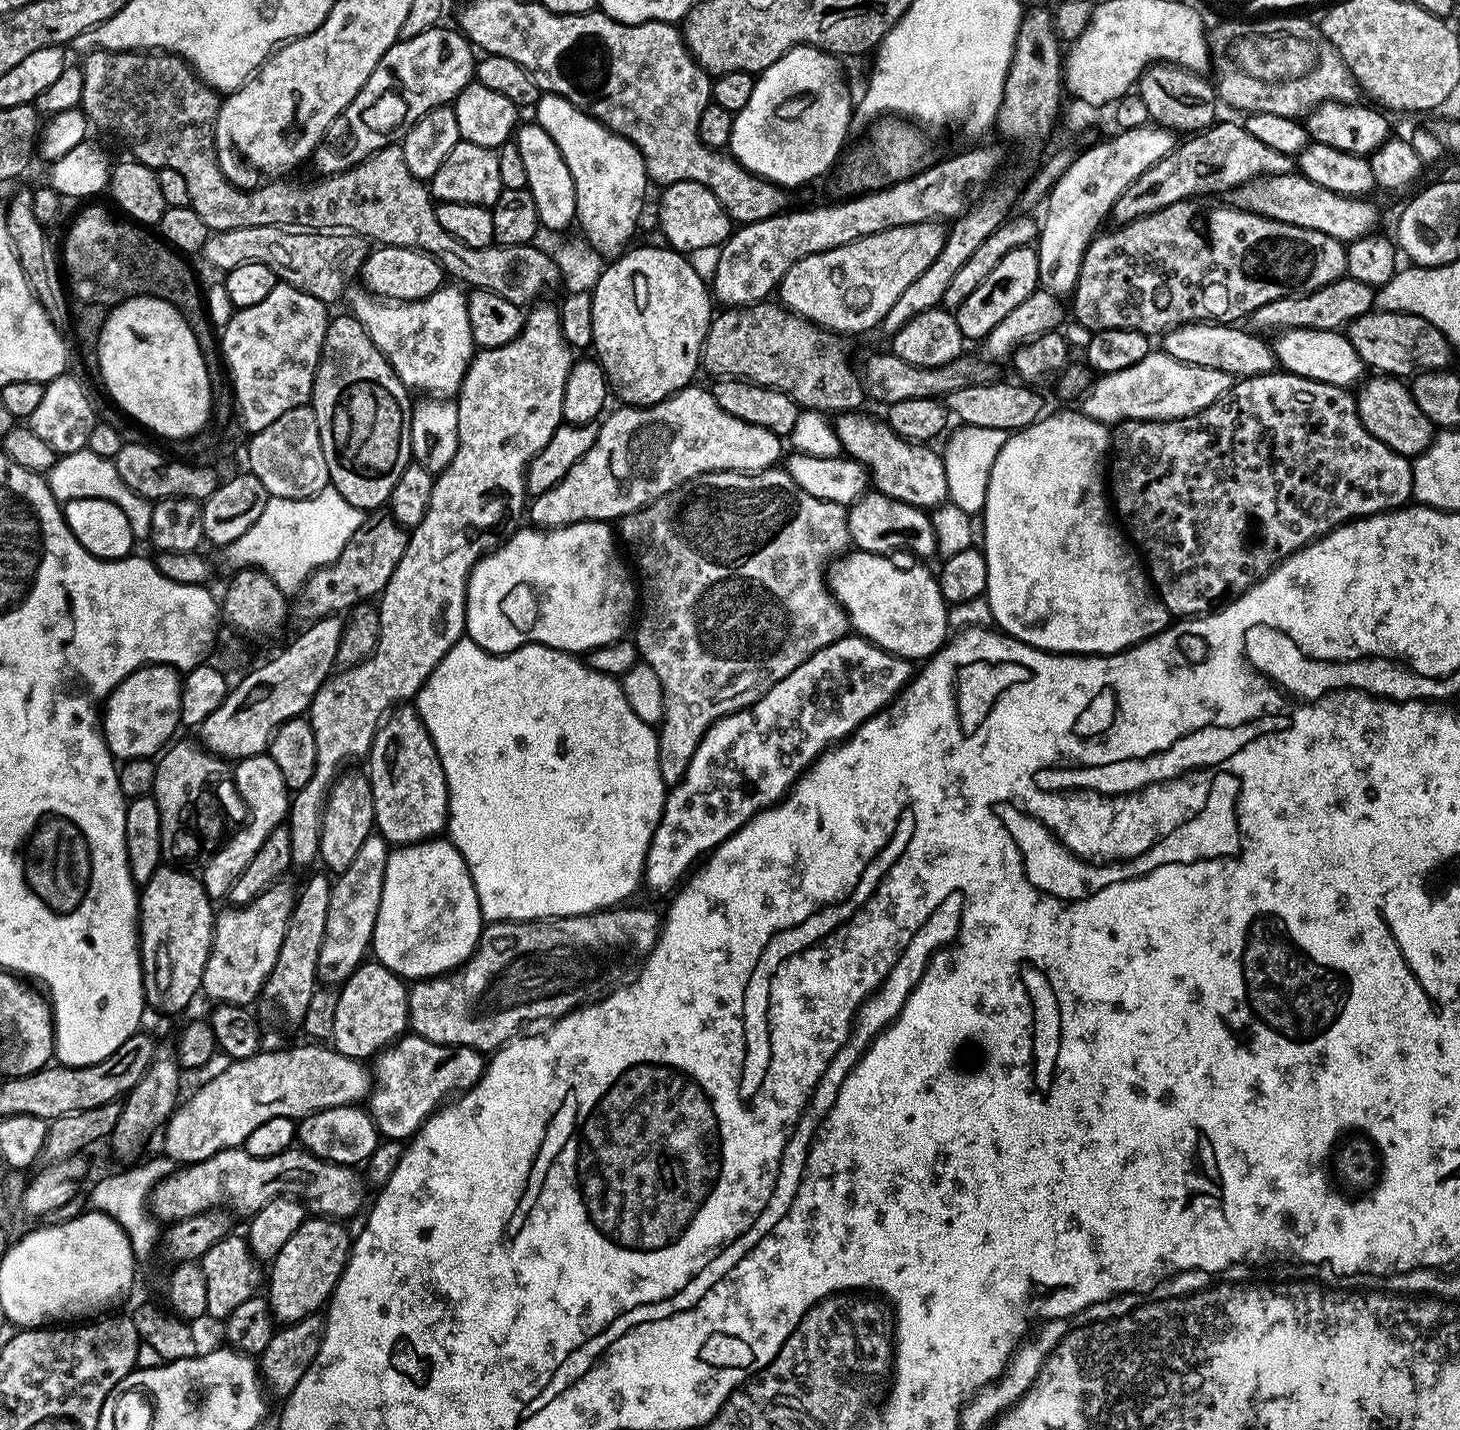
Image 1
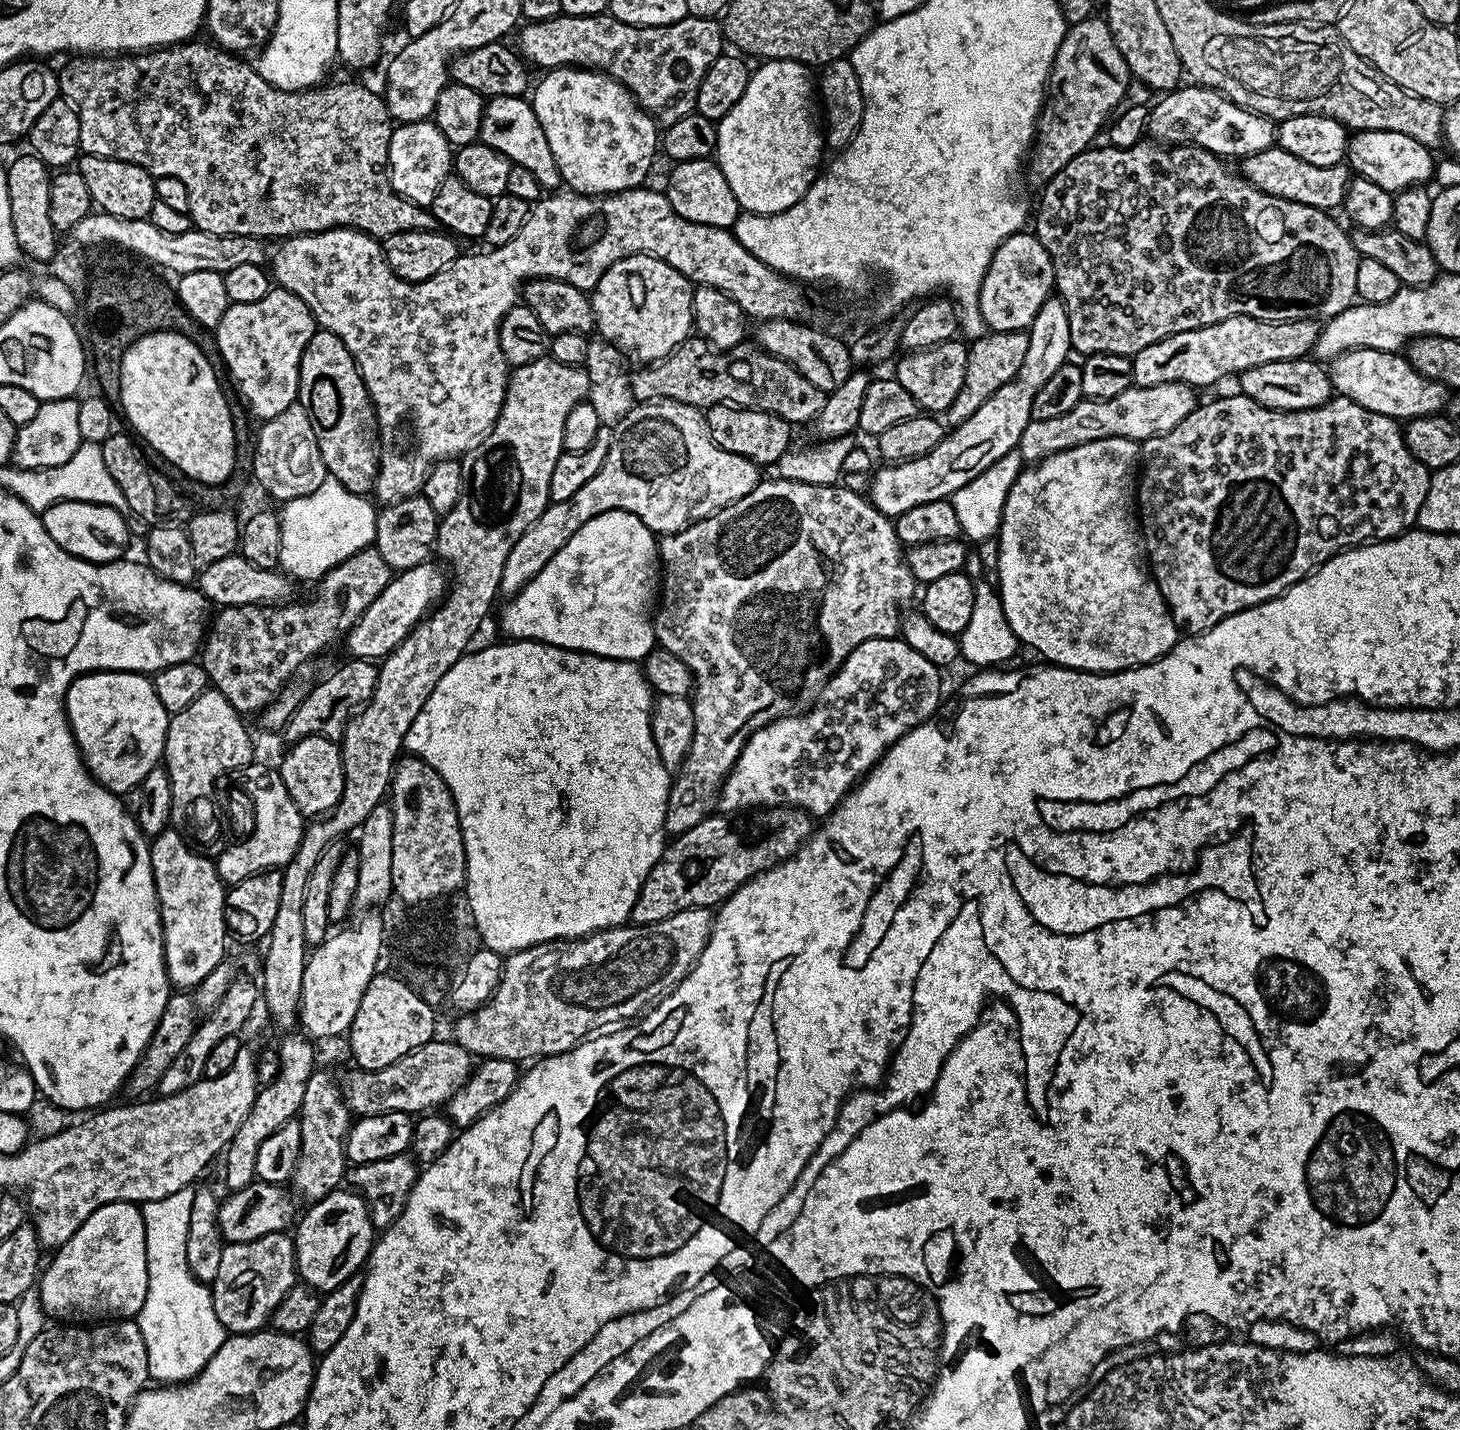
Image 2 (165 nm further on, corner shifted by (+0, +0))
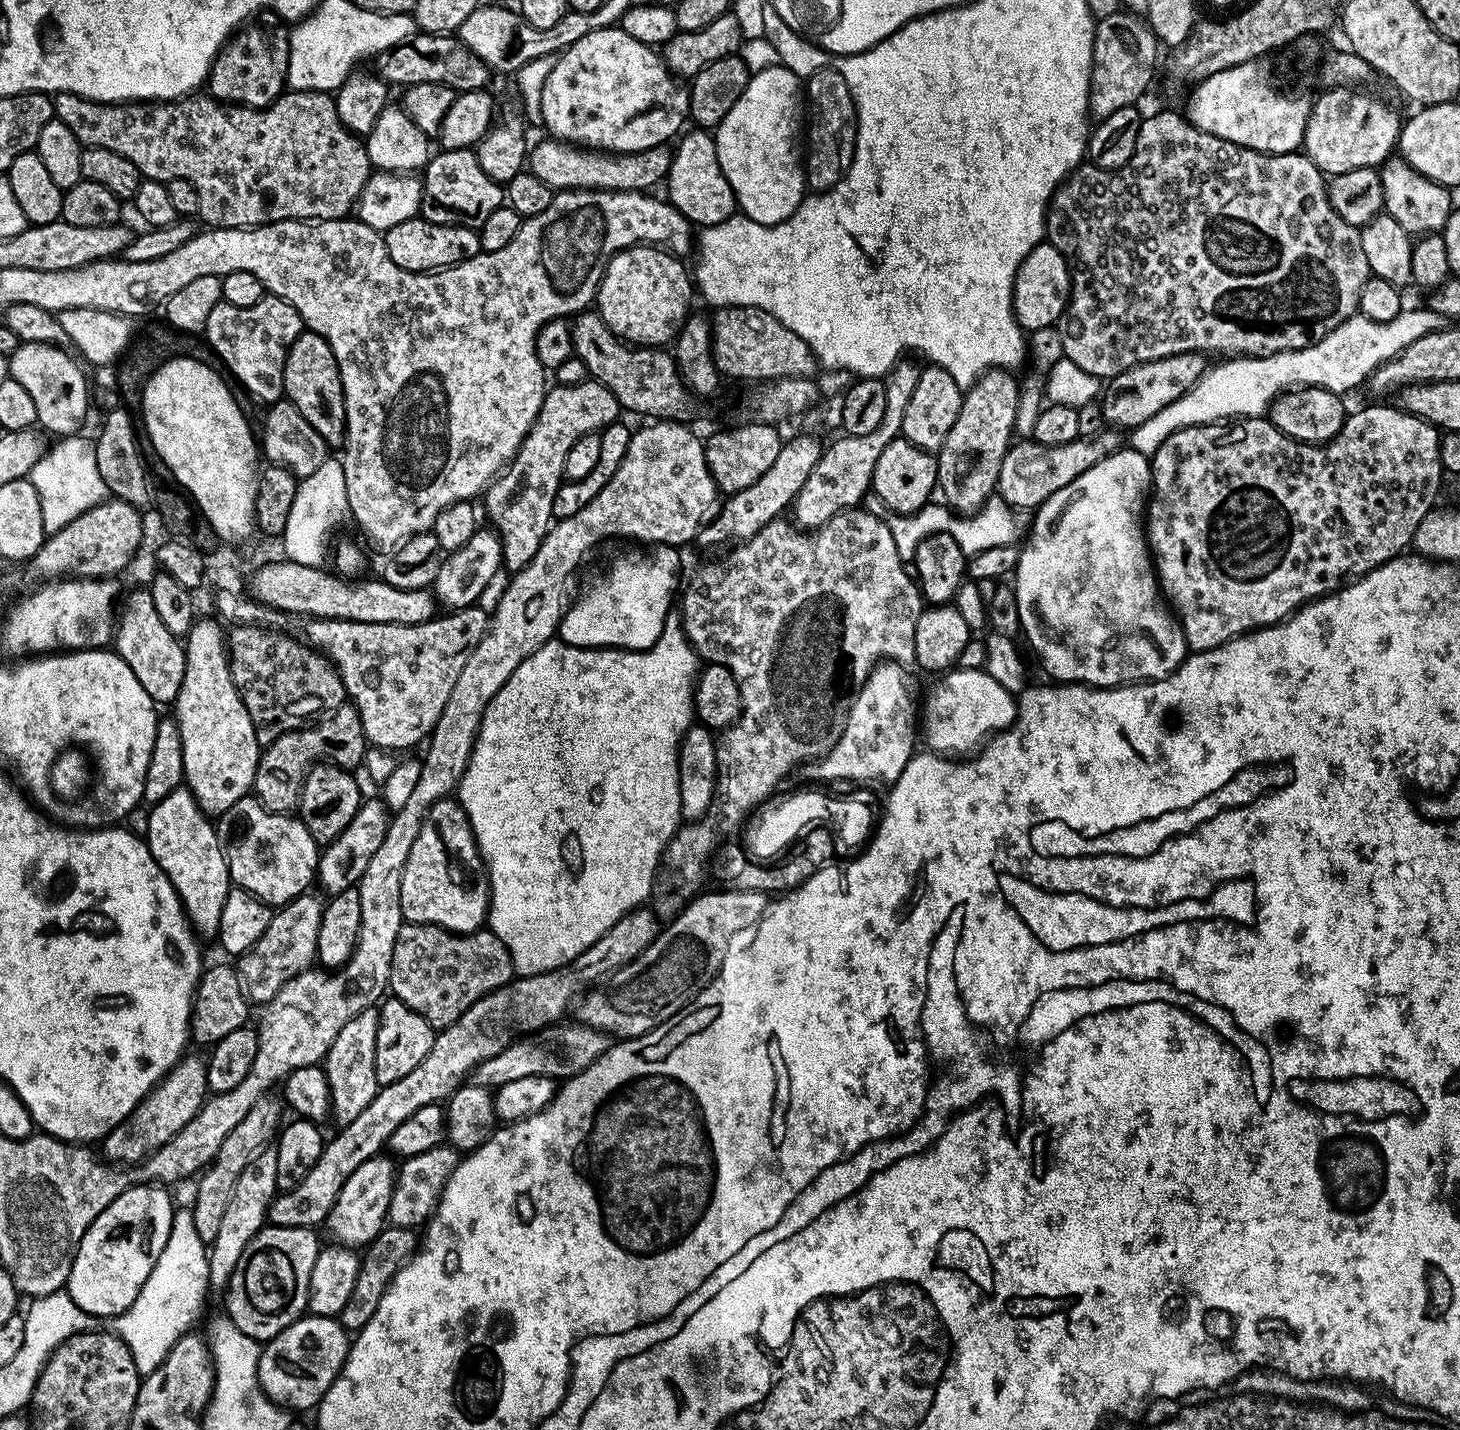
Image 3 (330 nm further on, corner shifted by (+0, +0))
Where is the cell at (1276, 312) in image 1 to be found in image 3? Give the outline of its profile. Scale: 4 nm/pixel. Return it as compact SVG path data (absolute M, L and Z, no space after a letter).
M1199 352L1174 354L1161 360L1136 364L1122 374L1111 377L1102 392L1105 425L1116 430L1131 430L1154 418L1158 410L1170 406L1170 402L1186 394L1198 383L1206 371L1204 360L1205 357Z

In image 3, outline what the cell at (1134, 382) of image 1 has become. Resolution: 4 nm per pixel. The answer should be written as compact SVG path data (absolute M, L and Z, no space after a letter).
M1105 430L1091 438L1081 438L1074 442L1066 442L1062 446L1046 446L1034 439L1021 439L1009 447L1006 458L1002 458L1002 466L998 470L996 492L1011 505L1013 509L1040 507L1050 494L1062 490L1062 486L1070 486L1078 474L1086 474L1090 466L1102 462L1112 452L1119 452L1122 447L1121 433L1116 430Z

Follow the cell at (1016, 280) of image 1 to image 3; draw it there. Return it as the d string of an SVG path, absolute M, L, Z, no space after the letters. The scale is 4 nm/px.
M1041 242L1030 250L1030 254L1026 254L1026 258L1018 266L1012 291L1012 309L1017 322L1029 333L1055 325L1066 310L1071 293L1072 275L1066 258L1053 244Z

